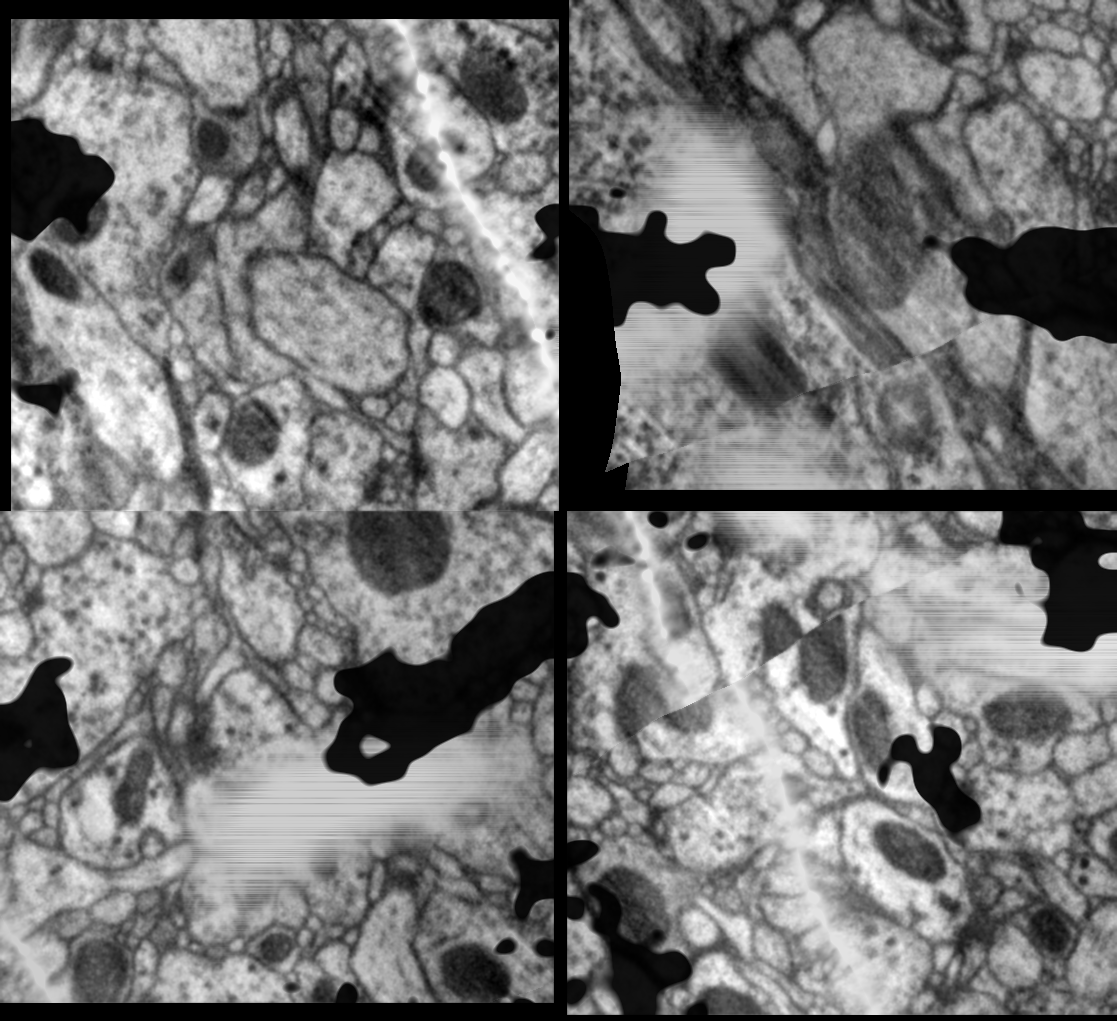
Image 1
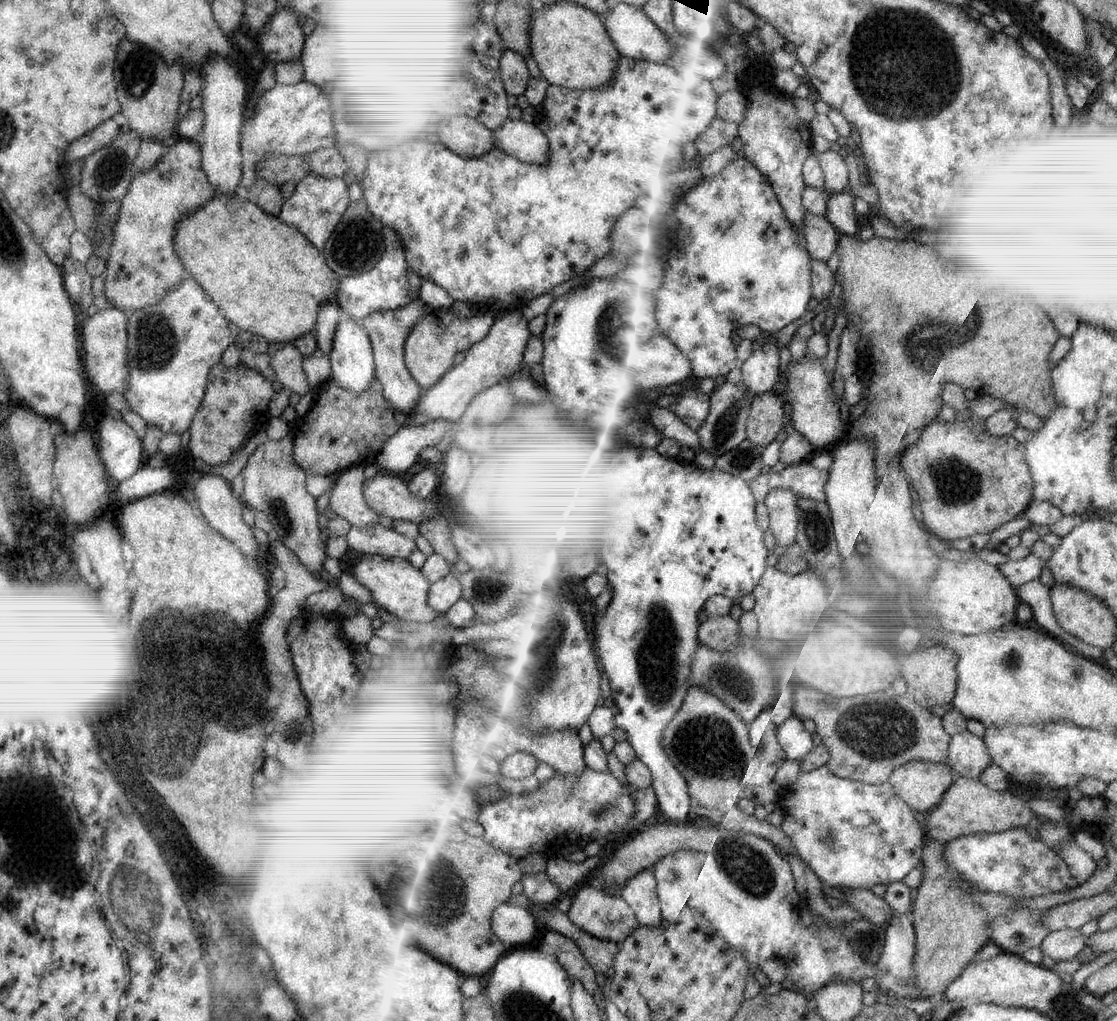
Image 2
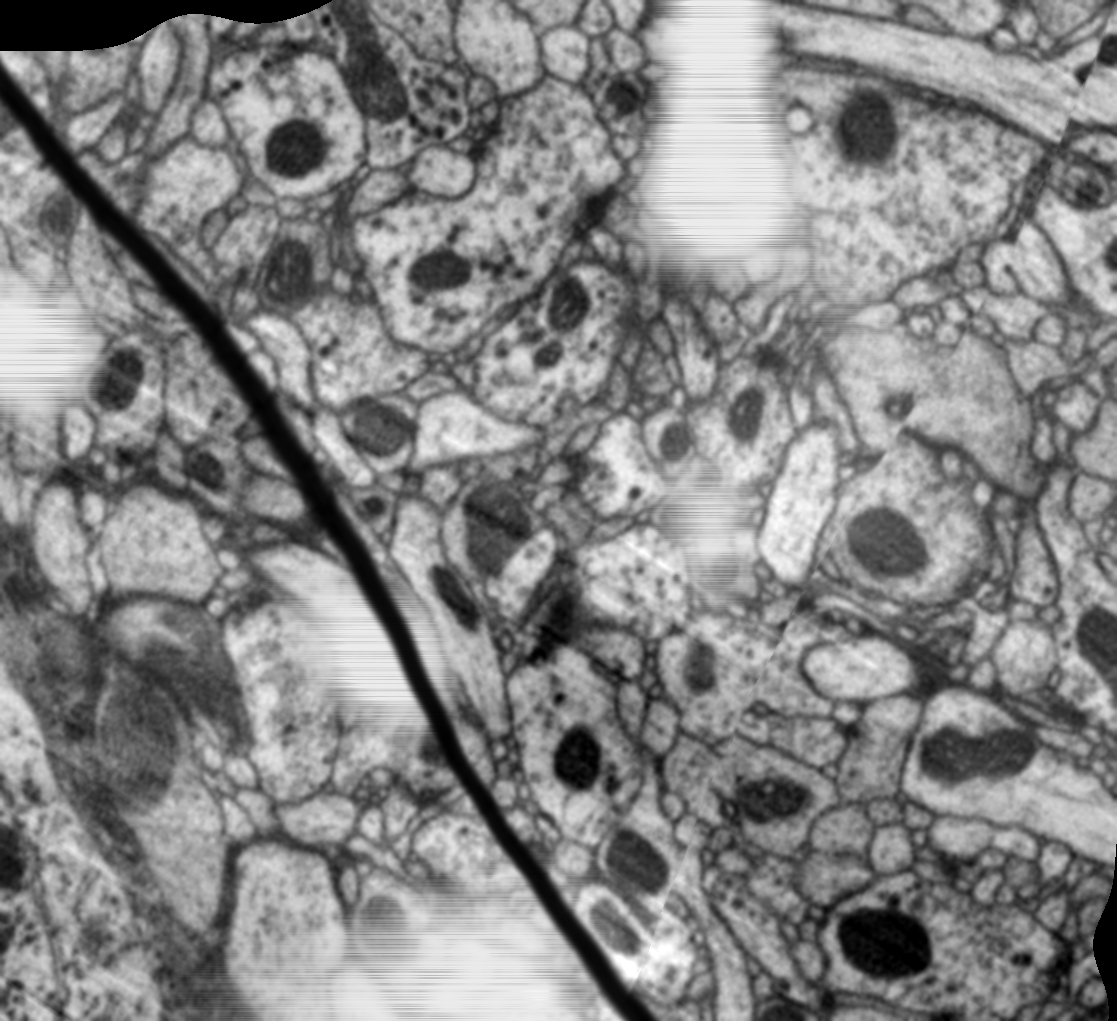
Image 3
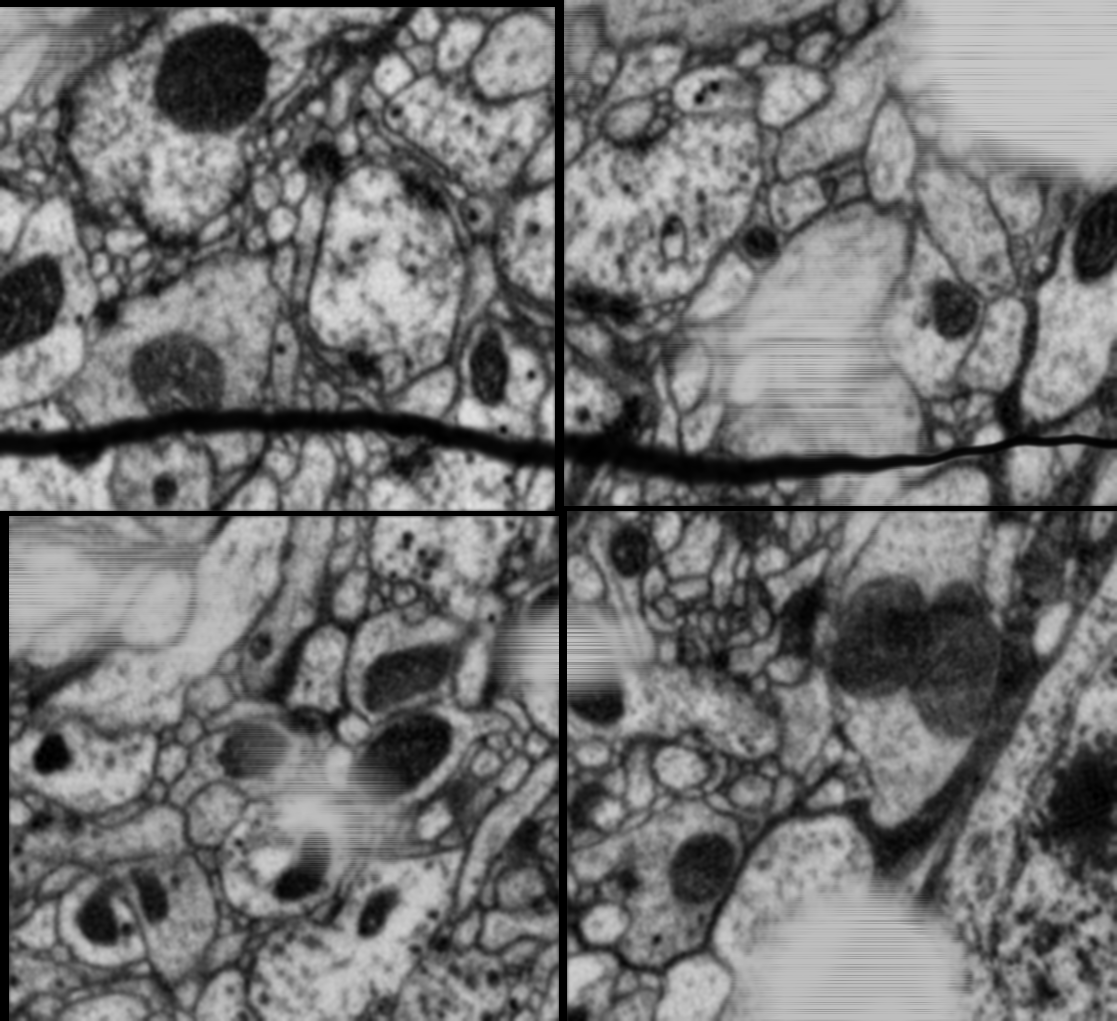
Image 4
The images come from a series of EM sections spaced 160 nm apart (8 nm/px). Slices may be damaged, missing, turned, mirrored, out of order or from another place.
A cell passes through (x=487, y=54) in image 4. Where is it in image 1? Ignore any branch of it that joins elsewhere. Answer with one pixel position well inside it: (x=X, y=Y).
(x=50, y=520)

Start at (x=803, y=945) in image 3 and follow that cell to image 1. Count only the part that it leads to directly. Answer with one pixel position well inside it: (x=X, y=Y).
(x=1089, y=874)

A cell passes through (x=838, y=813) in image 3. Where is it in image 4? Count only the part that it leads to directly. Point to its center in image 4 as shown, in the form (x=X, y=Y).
(x=210, y=812)

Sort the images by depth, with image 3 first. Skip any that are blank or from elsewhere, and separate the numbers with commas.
3, 1, 2, 4

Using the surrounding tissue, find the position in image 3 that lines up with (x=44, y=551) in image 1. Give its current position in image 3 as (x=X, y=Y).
(x=503, y=97)

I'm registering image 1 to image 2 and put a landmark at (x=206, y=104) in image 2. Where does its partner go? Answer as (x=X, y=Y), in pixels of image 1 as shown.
(x=285, y=178)

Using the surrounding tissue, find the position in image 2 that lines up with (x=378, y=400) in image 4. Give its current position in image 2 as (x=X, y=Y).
(x=729, y=371)

